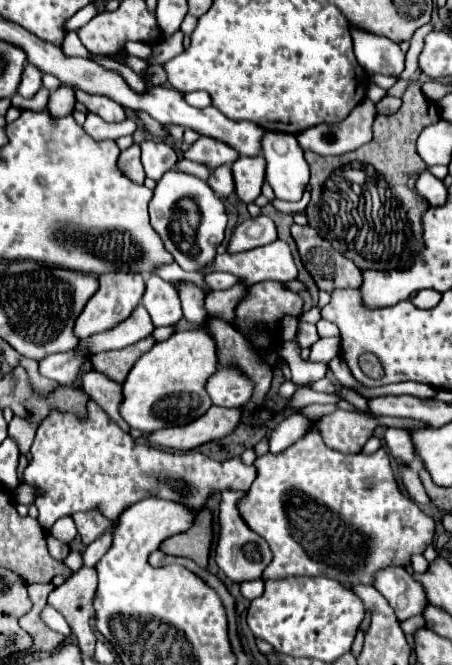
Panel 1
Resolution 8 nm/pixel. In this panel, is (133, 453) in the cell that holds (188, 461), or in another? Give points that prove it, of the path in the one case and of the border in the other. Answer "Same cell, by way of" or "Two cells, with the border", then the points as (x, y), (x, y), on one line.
Same cell, by way of (157, 467)

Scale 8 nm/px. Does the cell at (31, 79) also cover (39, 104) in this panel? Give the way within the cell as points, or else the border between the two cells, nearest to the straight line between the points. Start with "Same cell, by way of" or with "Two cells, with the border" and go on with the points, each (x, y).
Two cells, with the border (17, 93), (20, 94), (20, 96), (23, 96), (24, 98), (33, 98), (34, 94), (36, 94), (36, 92), (38, 92), (40, 88), (43, 88)

